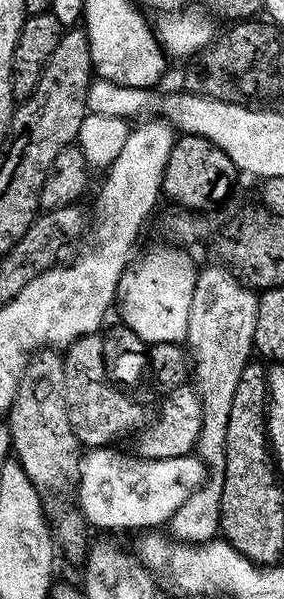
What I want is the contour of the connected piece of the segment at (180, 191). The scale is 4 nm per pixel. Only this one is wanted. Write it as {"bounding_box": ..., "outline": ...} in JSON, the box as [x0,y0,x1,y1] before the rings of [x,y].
{"bounding_box":[162,134,236,212],"outline":[[[185,134],[175,141],[168,156],[168,164],[162,177],[162,194],[170,197],[176,205],[186,212],[202,212],[218,206],[230,194],[234,186],[236,169],[232,160],[208,139],[196,134]]]}

